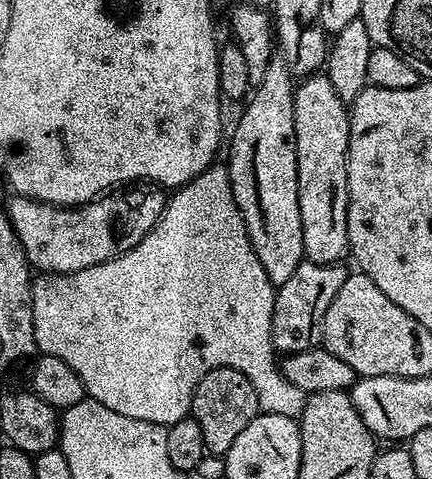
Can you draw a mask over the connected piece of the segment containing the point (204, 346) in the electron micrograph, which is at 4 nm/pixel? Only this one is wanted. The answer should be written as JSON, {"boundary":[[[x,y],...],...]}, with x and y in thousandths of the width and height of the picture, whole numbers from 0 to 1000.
{"boundary":[[[491,342],[484,351],[475,351],[475,359],[465,359],[447,376],[412,390],[398,405],[405,407],[398,413],[394,407],[384,415],[373,451],[359,461],[350,482],[308,518],[269,530],[250,547],[215,551],[206,559],[181,564],[167,572],[102,570],[79,582],[72,599],[76,693],[83,695],[88,737],[132,743],[141,752],[150,752],[150,760],[160,760],[160,768],[169,768],[169,777],[178,777],[199,829],[243,843],[243,852],[262,852],[262,860],[280,860],[280,868],[308,868],[308,877],[336,877],[380,894],[410,885],[410,877],[428,871],[428,860],[442,854],[442,837],[451,825],[456,802],[465,802],[465,793],[477,785],[484,768],[500,764],[528,764],[572,787],[576,802],[586,802],[586,810],[595,818],[595,843],[606,862],[692,875],[715,823],[674,800],[648,772],[641,733],[627,708],[639,599],[630,597],[623,576],[613,576],[613,559],[604,559],[604,543],[595,543],[595,526],[586,526],[586,509],[576,501],[567,459],[558,451],[558,443],[549,434],[549,418],[539,409],[539,392],[523,344]]]}

